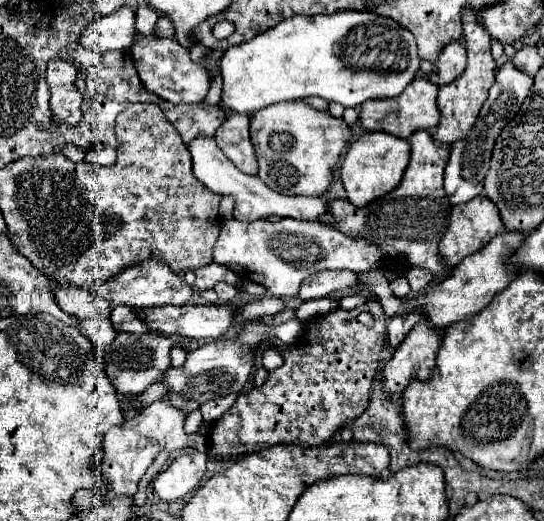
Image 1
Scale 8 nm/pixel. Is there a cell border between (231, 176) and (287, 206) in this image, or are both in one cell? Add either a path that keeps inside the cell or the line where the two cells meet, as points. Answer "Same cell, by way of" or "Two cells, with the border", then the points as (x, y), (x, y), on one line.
Same cell, by way of (259, 189)

